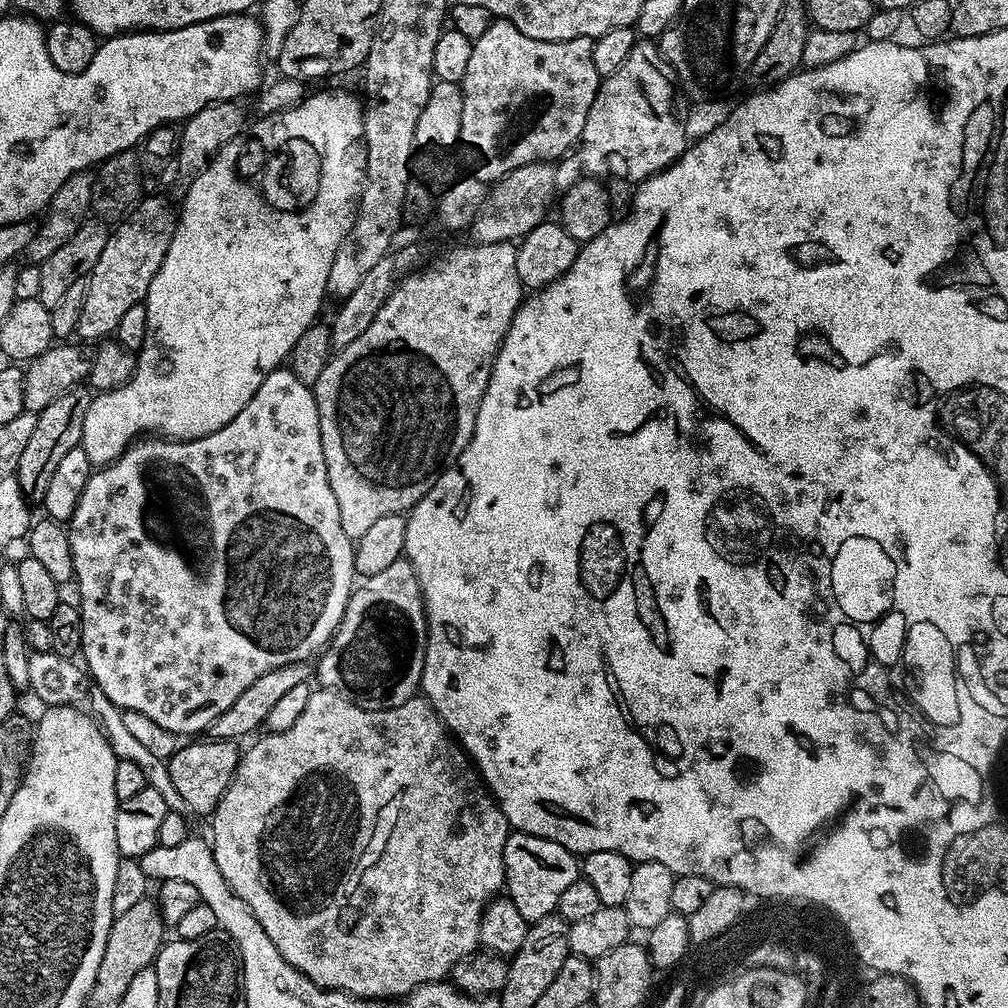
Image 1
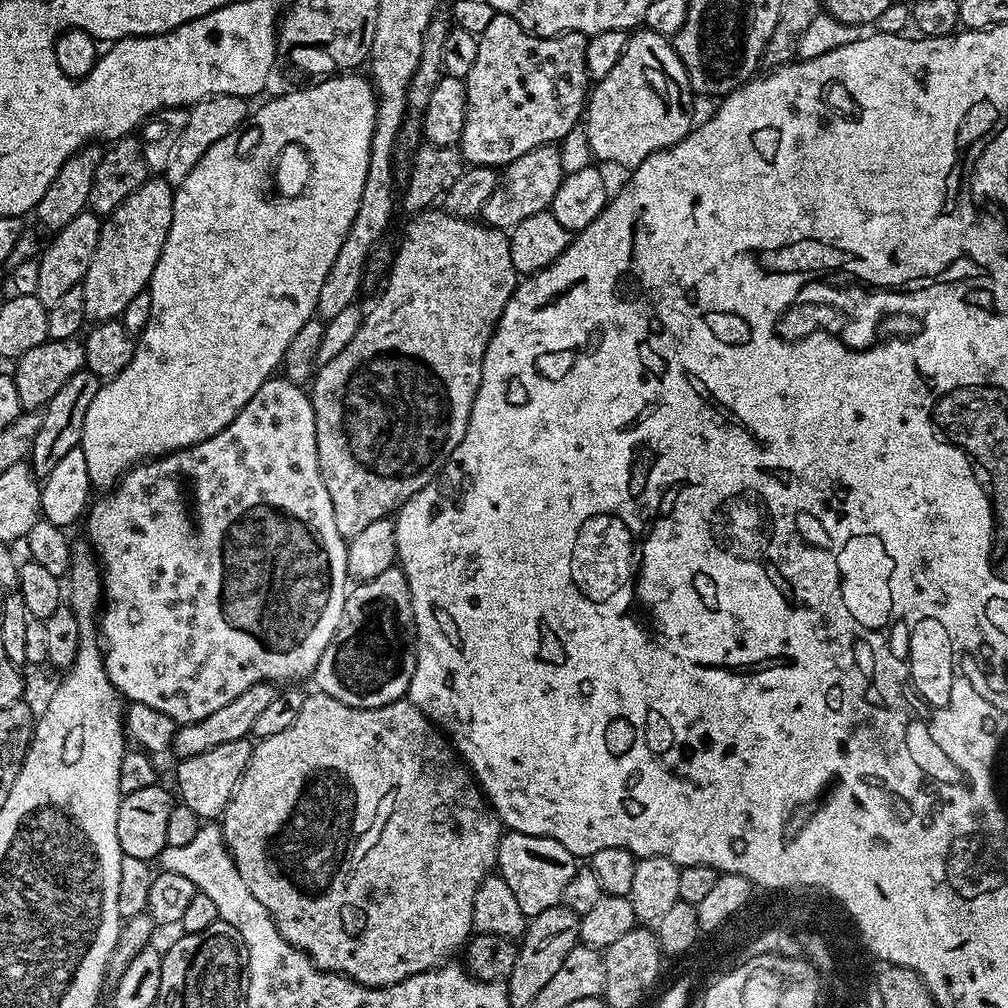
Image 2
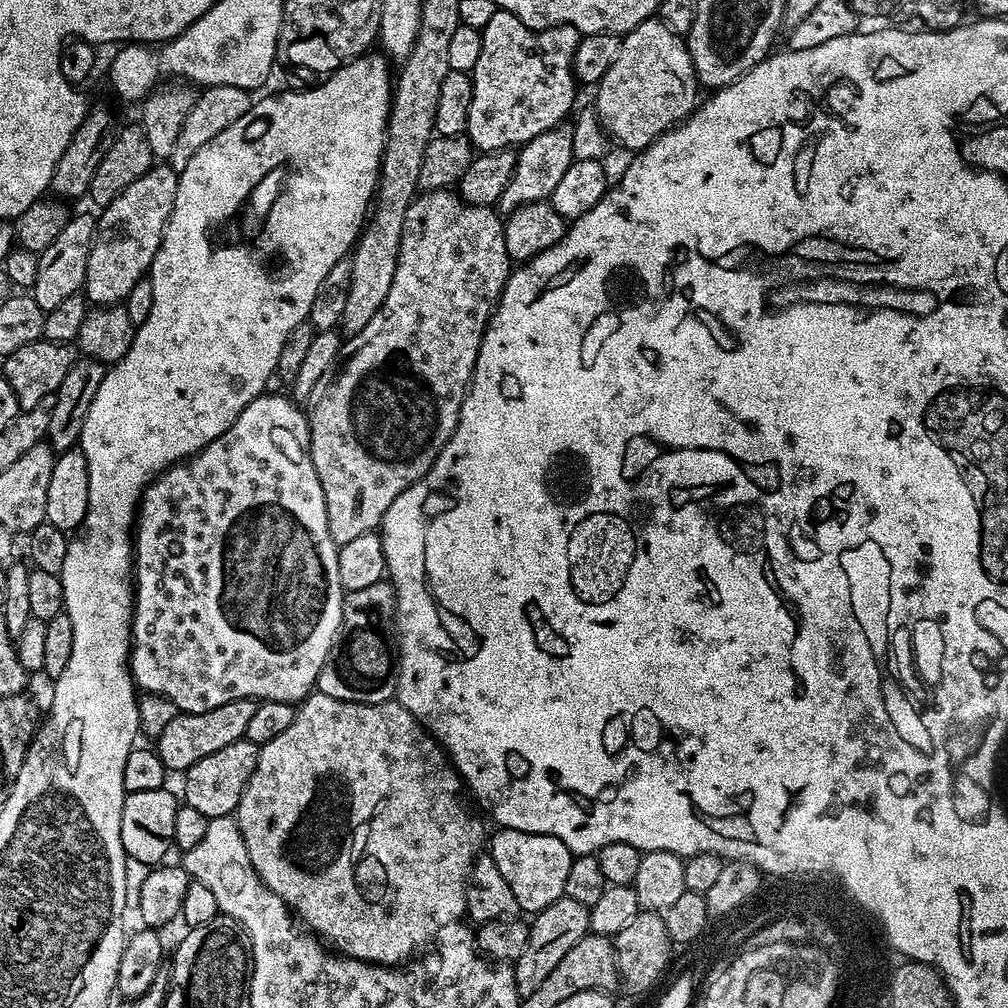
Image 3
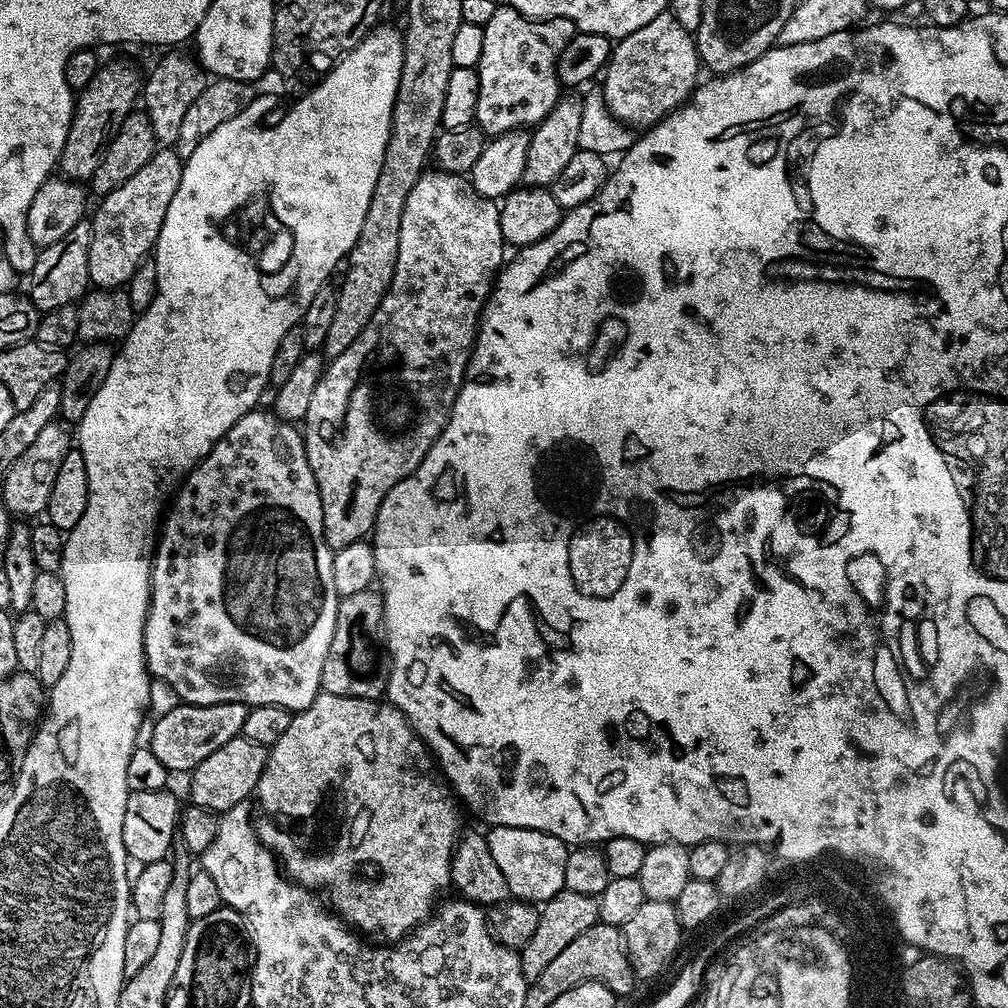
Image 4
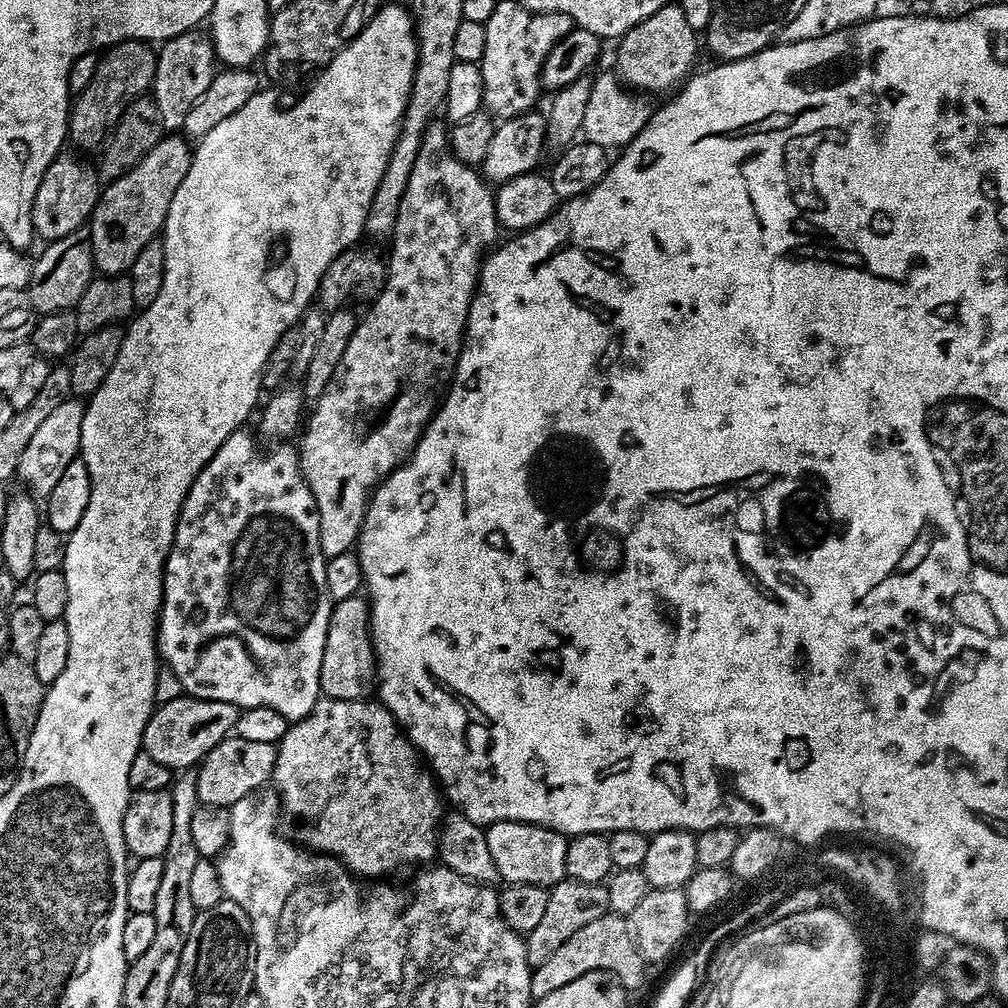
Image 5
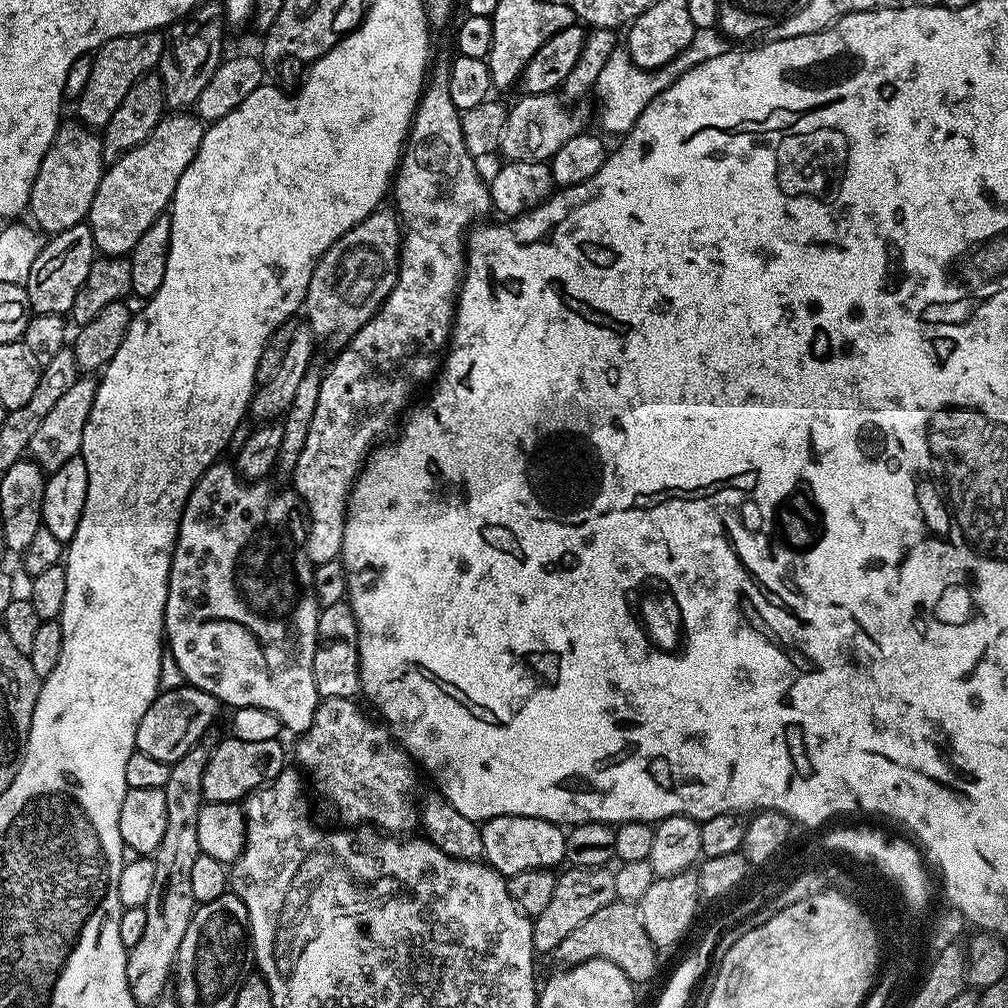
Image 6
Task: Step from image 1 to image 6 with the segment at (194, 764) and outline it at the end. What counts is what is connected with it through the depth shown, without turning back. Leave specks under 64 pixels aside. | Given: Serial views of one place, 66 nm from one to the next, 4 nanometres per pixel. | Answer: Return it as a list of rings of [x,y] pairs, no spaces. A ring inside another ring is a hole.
[[[227,738],[208,754],[206,774],[202,774],[202,794],[210,804],[230,804],[243,801],[245,796],[270,783],[280,772],[285,771],[284,748],[279,739],[270,742],[242,742]]]

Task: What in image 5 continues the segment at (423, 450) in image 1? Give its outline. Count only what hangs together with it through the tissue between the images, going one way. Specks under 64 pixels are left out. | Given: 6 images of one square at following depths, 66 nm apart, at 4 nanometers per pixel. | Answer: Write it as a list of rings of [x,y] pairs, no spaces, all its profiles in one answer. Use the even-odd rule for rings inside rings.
[[[439,122],[429,124],[424,131],[418,158],[414,160],[414,171],[410,173],[410,182],[406,182],[406,194],[402,194],[402,206],[398,206],[398,218],[394,222],[394,230],[390,237],[392,257],[389,255],[386,260],[384,289],[367,305],[368,313],[357,319],[354,334],[346,346],[346,351],[342,354],[342,362],[338,362],[326,390],[322,390],[322,398],[314,401],[313,408],[316,409],[313,412],[311,409],[306,420],[306,427],[302,432],[304,441],[298,444],[300,469],[310,486],[310,494],[314,494],[314,502],[318,506],[320,548],[324,551],[325,557],[353,551],[354,545],[360,538],[360,528],[364,525],[364,516],[368,513],[368,502],[373,490],[416,451],[416,443],[420,440],[420,435],[424,433],[424,427],[432,420],[448,385],[452,382],[453,374],[456,373],[460,348],[464,344],[464,329],[468,326],[468,311],[472,305],[472,299],[476,297],[476,286],[480,282],[480,265],[483,264],[489,249],[497,243],[496,232],[498,233],[496,197],[489,181],[473,165],[460,159],[450,143],[450,132],[447,127],[443,128]]]

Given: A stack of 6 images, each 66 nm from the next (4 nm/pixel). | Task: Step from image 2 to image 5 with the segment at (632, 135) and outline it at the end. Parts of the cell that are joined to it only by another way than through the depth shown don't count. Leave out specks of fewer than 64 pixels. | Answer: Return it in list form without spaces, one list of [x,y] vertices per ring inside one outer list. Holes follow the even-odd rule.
[[[670,2],[662,6],[662,10],[650,14],[650,18],[638,22],[638,26],[631,28],[619,41],[620,53],[616,56],[616,64],[621,72],[619,75],[624,80],[628,79],[633,84],[631,87],[641,93],[671,93],[693,71],[696,40],[698,34],[686,20],[686,14],[682,14],[679,3]]]

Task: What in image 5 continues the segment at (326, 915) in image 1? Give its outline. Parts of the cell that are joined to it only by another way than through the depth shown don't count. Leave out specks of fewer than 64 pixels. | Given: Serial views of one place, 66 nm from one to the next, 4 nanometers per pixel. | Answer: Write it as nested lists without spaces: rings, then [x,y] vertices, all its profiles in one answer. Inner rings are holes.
[[[324,696],[317,700],[314,710],[310,710],[310,714],[306,714],[306,718],[289,723],[286,734],[281,738],[276,749],[276,765],[272,771],[271,783],[274,785],[276,795],[280,797],[280,807],[284,815],[282,820],[283,835],[305,850],[336,857],[349,872],[357,877],[388,876],[391,872],[398,871],[399,868],[408,868],[411,864],[424,866],[437,859],[438,841],[442,827],[441,789],[438,787],[431,771],[426,767],[420,753],[417,752],[416,747],[404,735],[404,729],[397,724],[391,710],[385,708],[383,704],[375,699],[339,700],[338,698]]]

